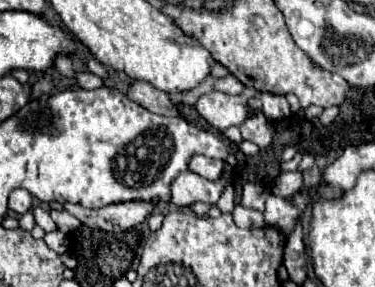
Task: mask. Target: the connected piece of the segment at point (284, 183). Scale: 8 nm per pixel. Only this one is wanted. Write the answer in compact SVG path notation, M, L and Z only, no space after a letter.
M299 171L293 173L281 173L277 177L277 183L273 185L273 193L283 197L283 199L291 199L299 189L303 187L303 177Z

